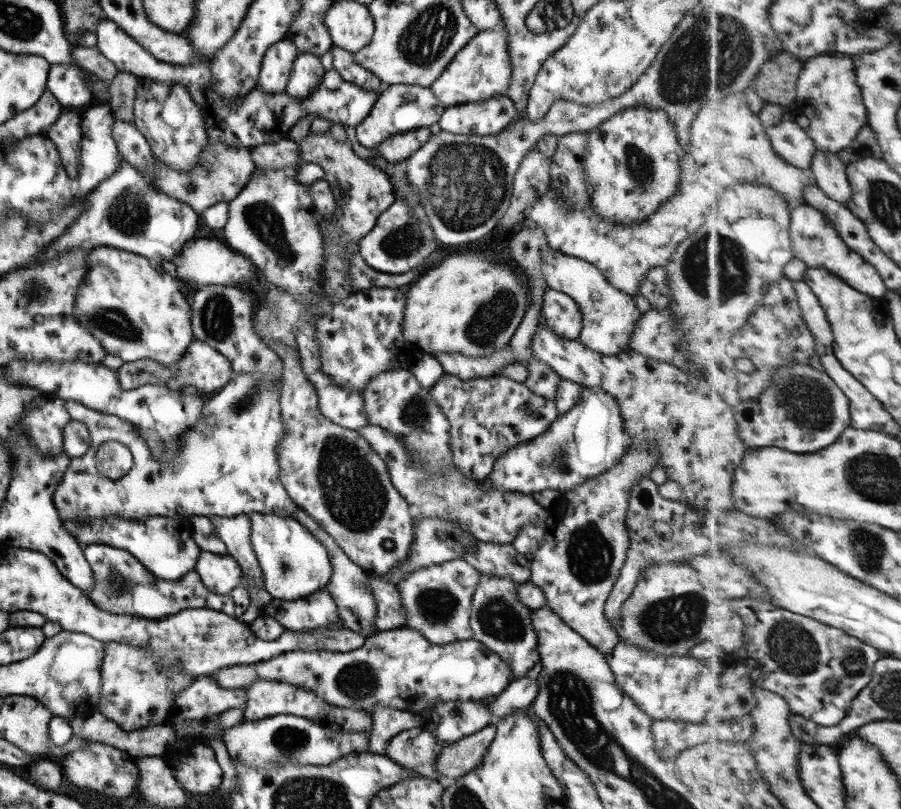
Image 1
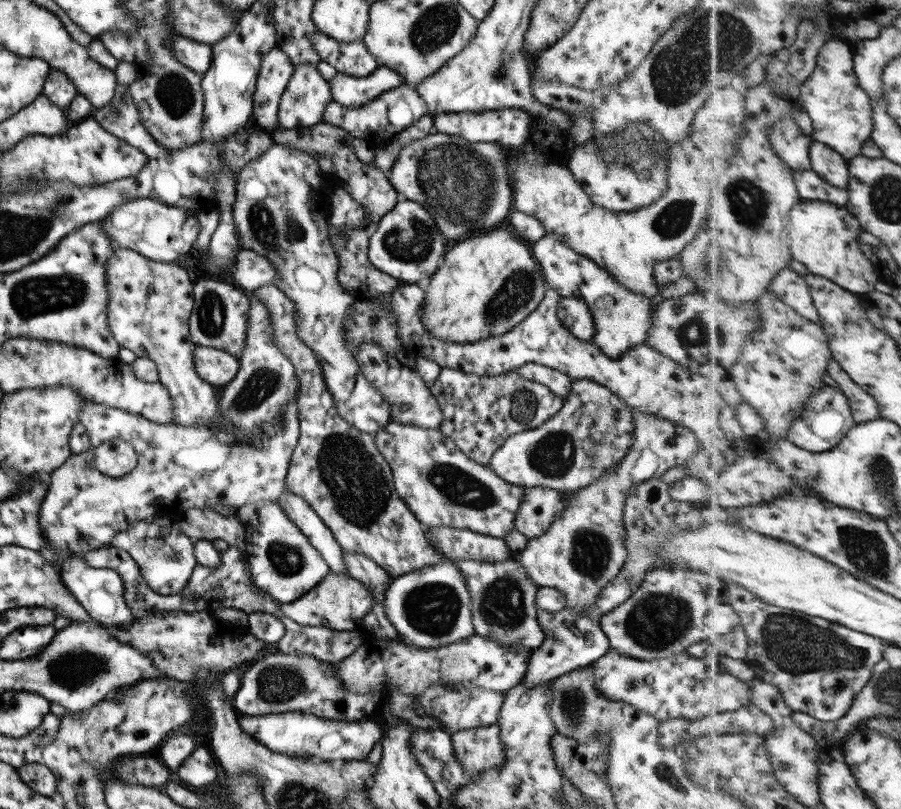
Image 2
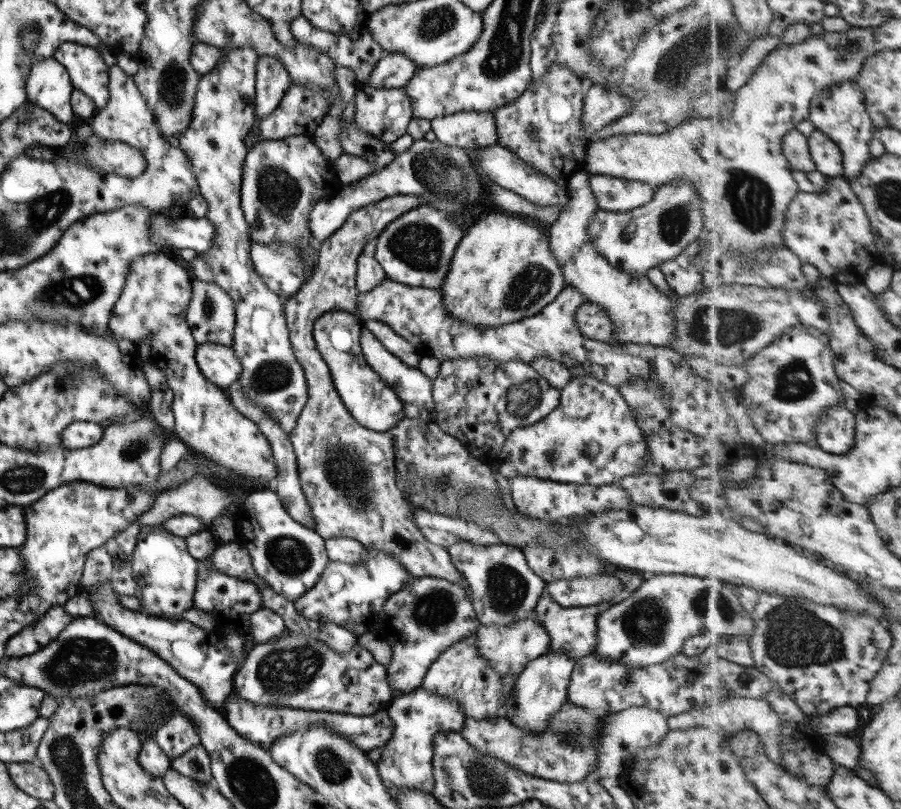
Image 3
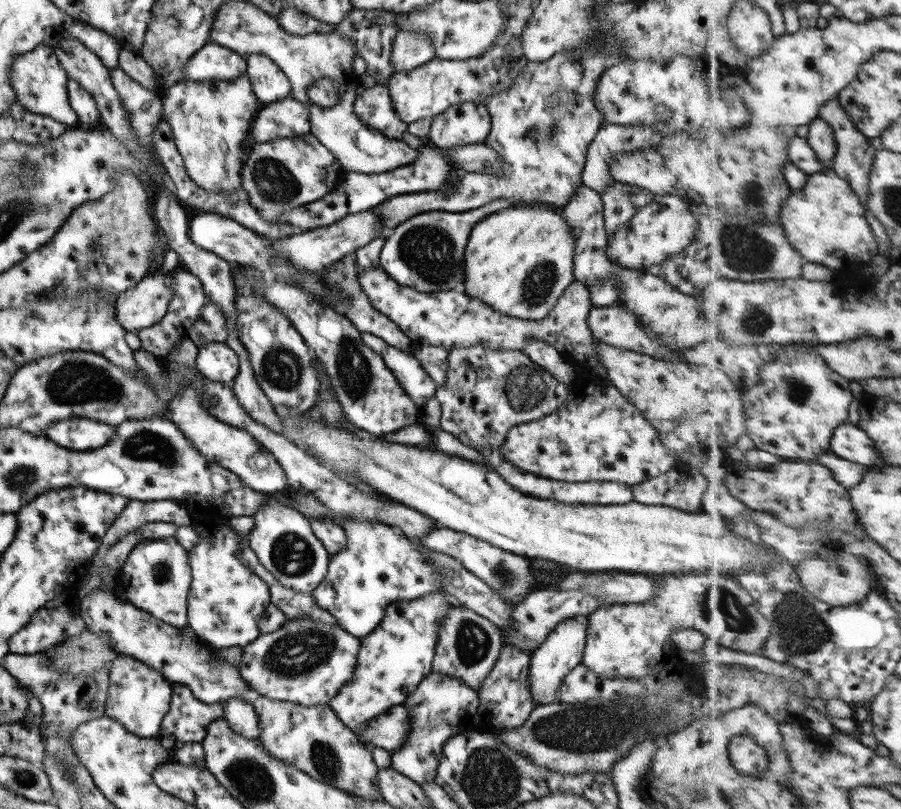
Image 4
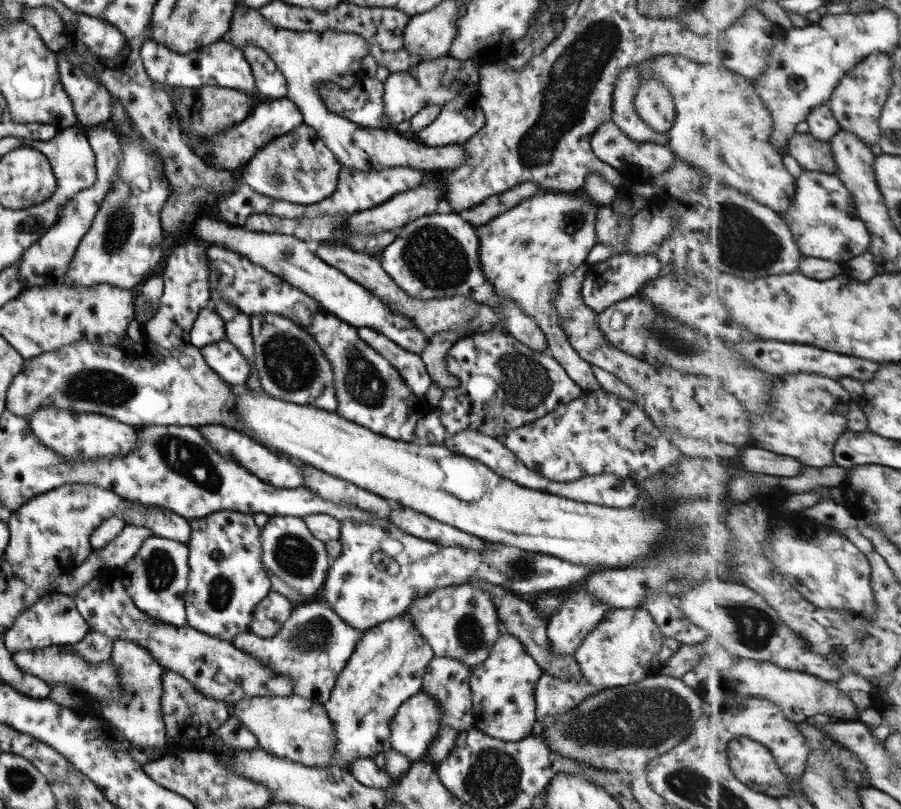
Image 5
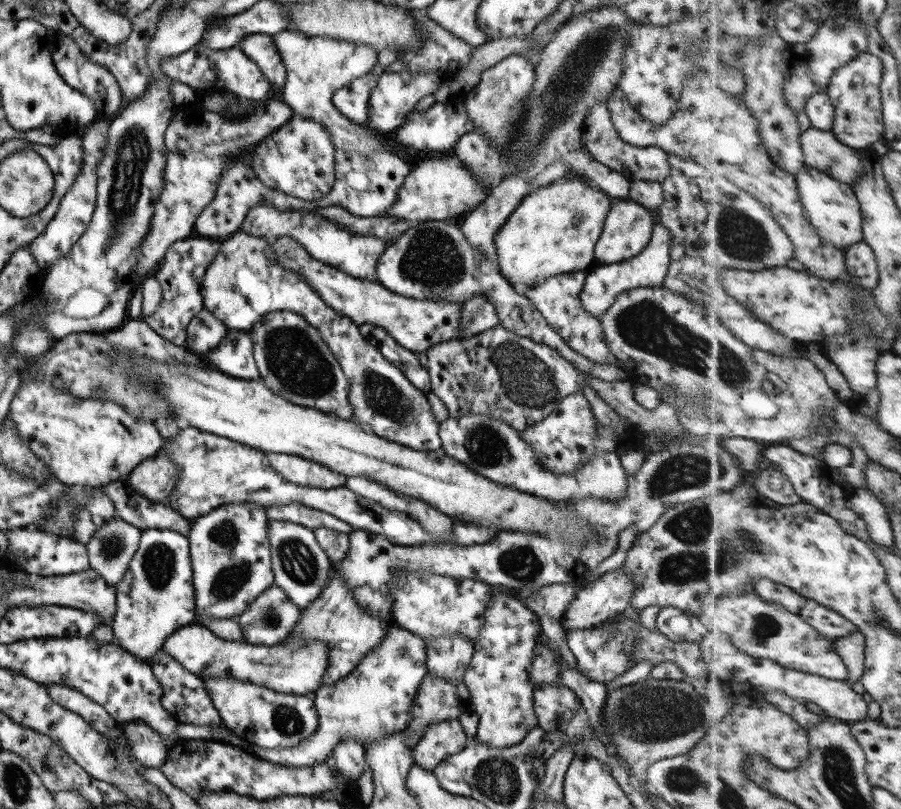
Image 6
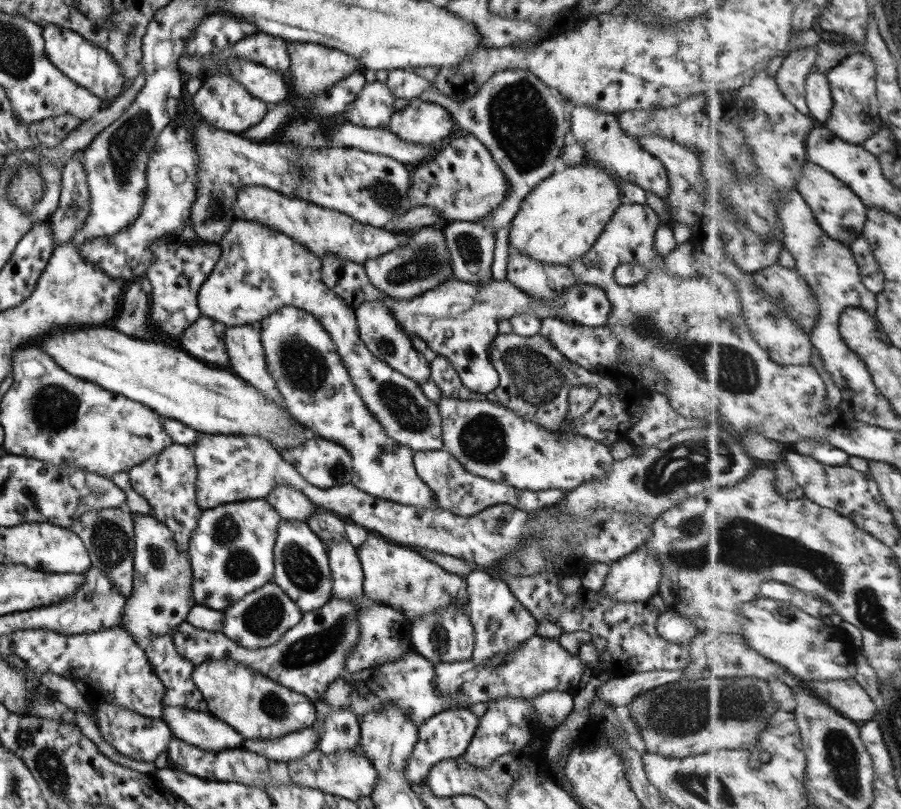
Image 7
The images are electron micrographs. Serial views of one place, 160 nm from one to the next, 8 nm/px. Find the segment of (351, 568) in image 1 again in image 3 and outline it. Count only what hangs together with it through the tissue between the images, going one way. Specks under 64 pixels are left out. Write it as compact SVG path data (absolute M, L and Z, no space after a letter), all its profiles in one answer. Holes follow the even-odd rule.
M237 384L230 385L227 387L227 390L227 396L229 396L231 406L233 406L243 418L247 418L247 420L253 422L253 424L259 428L259 432L263 434L264 438L267 439L267 442L270 444L270 450L272 451L272 456L275 462L275 469L277 470L271 488L278 496L281 506L284 506L285 512L295 520L295 522L303 525L305 529L313 529L314 518L311 516L311 511L309 510L305 497L300 489L300 482L296 470L296 457L293 454L288 436L281 431L281 427L279 427L275 421L271 421L271 419L265 415L265 410L261 410L259 407L251 405L251 403L243 397L243 392L241 392L241 389L239 389Z

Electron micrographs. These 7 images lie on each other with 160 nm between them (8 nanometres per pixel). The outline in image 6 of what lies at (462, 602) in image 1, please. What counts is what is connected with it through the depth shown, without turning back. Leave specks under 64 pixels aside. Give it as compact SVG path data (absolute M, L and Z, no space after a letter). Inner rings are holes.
M390 624L384 630L381 642L377 643L365 656L361 658L357 666L347 676L337 679L331 685L322 685L311 694L314 707L318 716L316 731L291 748L259 748L250 745L251 752L257 758L286 767L313 766L322 762L330 762L330 756L334 746L342 740L356 740L362 746L381 740L392 732L402 731L410 721L409 709L416 695L416 690L421 679L428 673L426 670L426 642L424 639L402 629L397 624Z

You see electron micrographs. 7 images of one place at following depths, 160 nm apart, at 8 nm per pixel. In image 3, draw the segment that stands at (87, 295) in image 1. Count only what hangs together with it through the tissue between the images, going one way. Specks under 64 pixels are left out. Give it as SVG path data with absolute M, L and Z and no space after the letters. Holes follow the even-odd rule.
M149 252L128 264L125 280L108 318L108 332L133 344L148 338L149 360L158 363L167 387L172 392L173 437L187 448L227 470L243 475L265 489L271 488L277 473L270 444L259 428L243 418L221 388L209 382L194 359L196 342L186 323L186 308L191 298L191 283L183 269L164 252Z

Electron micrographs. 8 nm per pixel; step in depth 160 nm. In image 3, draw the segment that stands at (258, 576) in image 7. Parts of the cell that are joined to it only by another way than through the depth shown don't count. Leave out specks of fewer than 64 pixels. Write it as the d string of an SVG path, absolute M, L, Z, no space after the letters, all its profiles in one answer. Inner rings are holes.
M209 556L199 560L196 572L196 585L192 594L192 607L197 610L209 613L212 621L223 623L223 627L217 632L225 630L225 634L236 632L243 640L251 644L250 628L248 628L248 616L260 609L261 597L258 588L246 580L237 580L232 576L221 574L210 566Z

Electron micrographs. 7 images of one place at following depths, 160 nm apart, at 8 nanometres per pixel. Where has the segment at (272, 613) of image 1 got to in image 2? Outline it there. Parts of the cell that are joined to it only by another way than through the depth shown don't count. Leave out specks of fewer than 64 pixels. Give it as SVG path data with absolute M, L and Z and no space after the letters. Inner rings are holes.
M327 573L311 590L297 600L280 603L280 614L301 626L323 626L335 631L360 630L363 615L372 605L370 590L349 575Z

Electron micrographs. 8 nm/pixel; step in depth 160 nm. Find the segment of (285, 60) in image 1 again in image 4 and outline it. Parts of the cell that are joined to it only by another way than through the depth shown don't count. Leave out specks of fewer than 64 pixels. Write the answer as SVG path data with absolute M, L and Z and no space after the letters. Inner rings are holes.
M262 55L244 56L246 75L260 106L281 100L290 94L290 82L274 62Z

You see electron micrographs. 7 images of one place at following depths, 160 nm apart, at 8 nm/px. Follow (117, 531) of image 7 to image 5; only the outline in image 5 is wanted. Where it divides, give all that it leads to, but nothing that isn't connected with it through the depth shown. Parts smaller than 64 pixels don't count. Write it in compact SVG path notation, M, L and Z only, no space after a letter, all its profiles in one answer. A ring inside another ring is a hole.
M123 526L123 529L103 548L97 548L99 558L106 570L123 569L124 564L137 552L146 538L151 537L151 530L145 526Z

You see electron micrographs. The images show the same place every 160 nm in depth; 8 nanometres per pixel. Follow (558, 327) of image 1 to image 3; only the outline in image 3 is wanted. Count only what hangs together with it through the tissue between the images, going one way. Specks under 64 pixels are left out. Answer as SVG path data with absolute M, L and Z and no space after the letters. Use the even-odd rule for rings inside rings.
M581 303L574 312L578 331L594 341L617 344L614 340L614 326L607 315L594 303Z

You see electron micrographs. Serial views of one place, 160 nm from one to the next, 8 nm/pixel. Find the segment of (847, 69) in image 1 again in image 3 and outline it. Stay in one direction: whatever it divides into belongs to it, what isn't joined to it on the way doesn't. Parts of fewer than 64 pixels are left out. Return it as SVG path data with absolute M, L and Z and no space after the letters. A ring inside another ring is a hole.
M857 80L833 83L824 88L813 98L810 121L829 138L836 142L844 154L845 178L853 180L858 178L865 164L873 157L869 150L869 142L873 140L873 131L877 128L868 111L864 90Z

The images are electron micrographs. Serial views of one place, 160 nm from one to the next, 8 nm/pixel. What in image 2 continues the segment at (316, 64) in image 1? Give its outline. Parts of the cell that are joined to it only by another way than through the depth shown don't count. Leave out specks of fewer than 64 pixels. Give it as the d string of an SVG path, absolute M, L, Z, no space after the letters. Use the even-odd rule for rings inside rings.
M309 63L294 65L293 72L278 104L276 125L269 133L274 130L296 129L321 123L323 109L332 101L328 86L328 81L317 72L316 65Z

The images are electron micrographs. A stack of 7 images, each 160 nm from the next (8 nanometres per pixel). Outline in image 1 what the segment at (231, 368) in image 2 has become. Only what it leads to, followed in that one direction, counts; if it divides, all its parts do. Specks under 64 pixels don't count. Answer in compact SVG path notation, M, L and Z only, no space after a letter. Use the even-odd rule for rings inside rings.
M195 338L187 345L185 352L174 365L164 365L156 360L146 358L133 362L124 362L116 370L119 389L129 391L144 385L164 385L169 389L181 390L193 387L203 394L213 394L225 386L233 376L229 361L213 347Z

